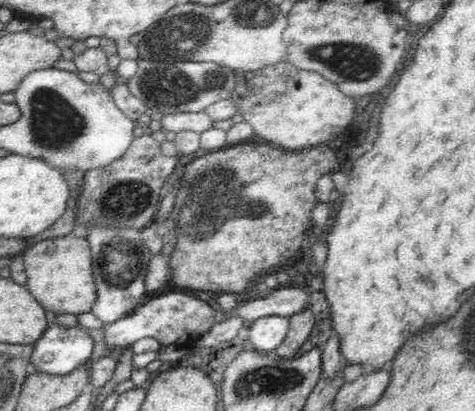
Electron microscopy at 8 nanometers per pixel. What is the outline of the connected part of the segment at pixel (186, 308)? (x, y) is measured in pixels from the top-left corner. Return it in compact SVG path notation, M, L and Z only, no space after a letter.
M179 292L158 295L134 308L123 318L105 324L101 329L105 347L109 347L109 350L114 352L114 349L120 346L129 348L130 344L145 337L155 338L161 347L170 344L185 346L186 342L191 345L192 341L196 341L201 333L208 331L217 322L211 305L213 305L212 300L207 302L205 298L187 296L187 294L179 294Z

